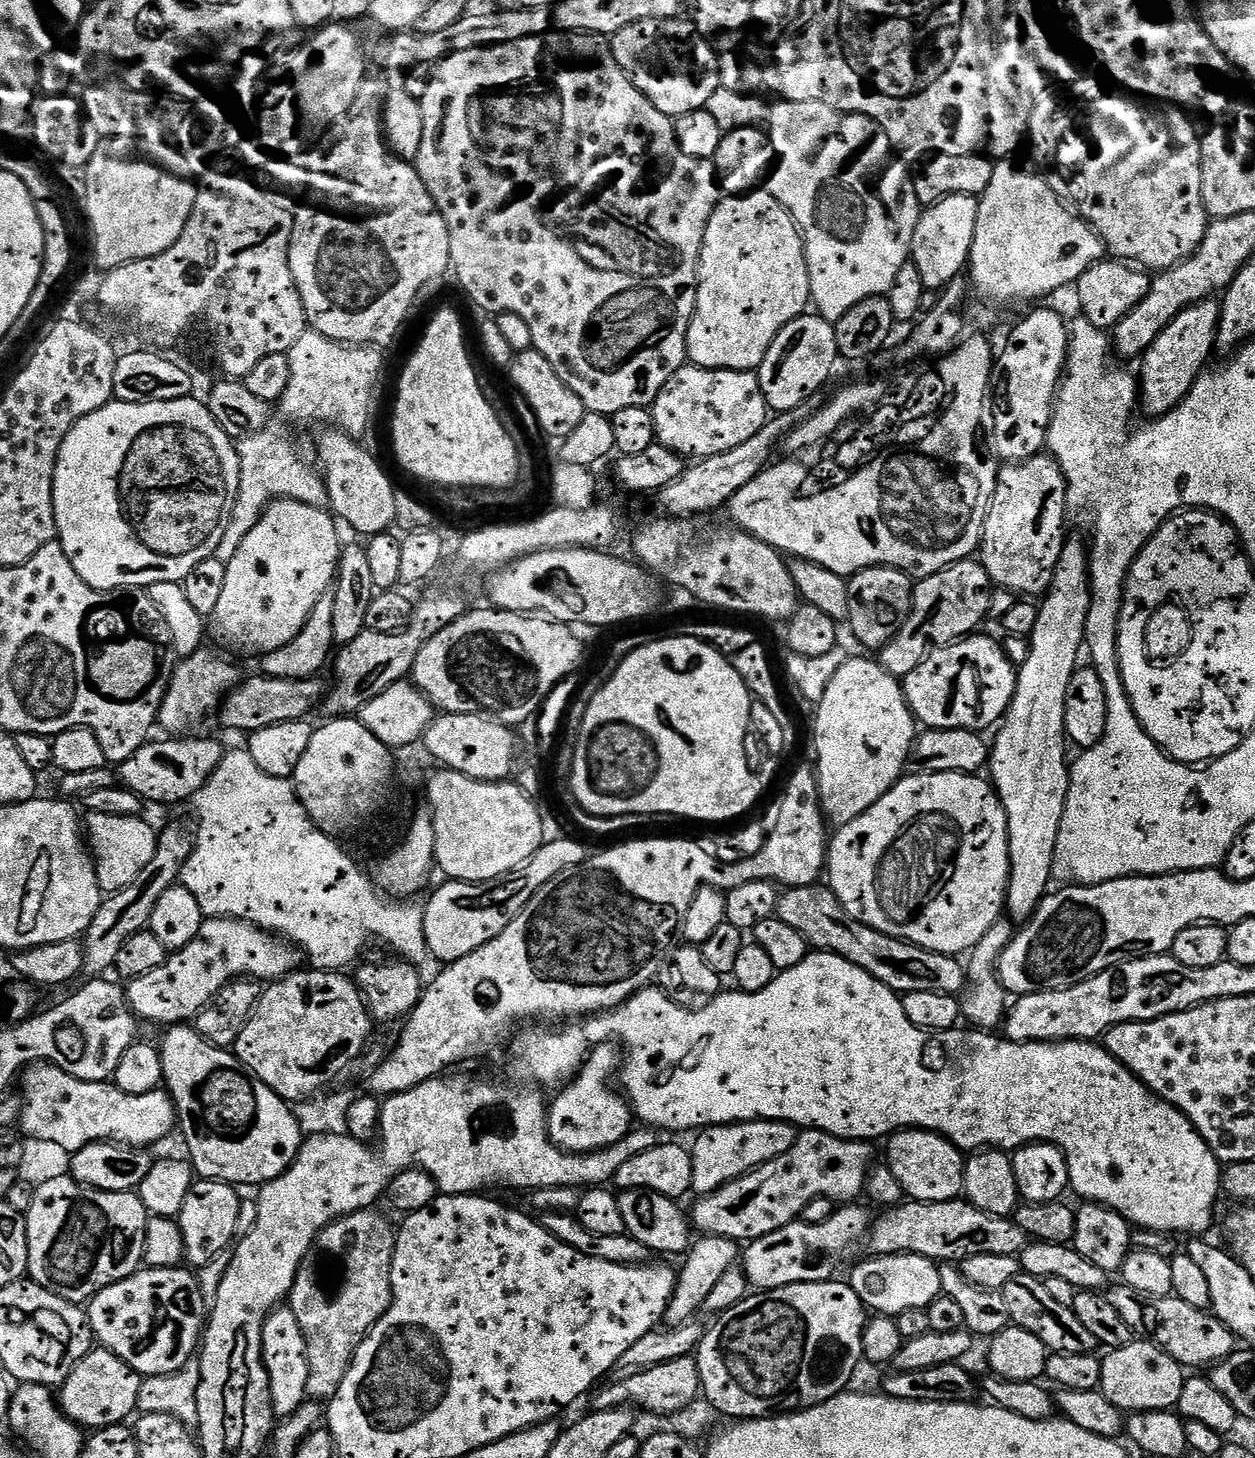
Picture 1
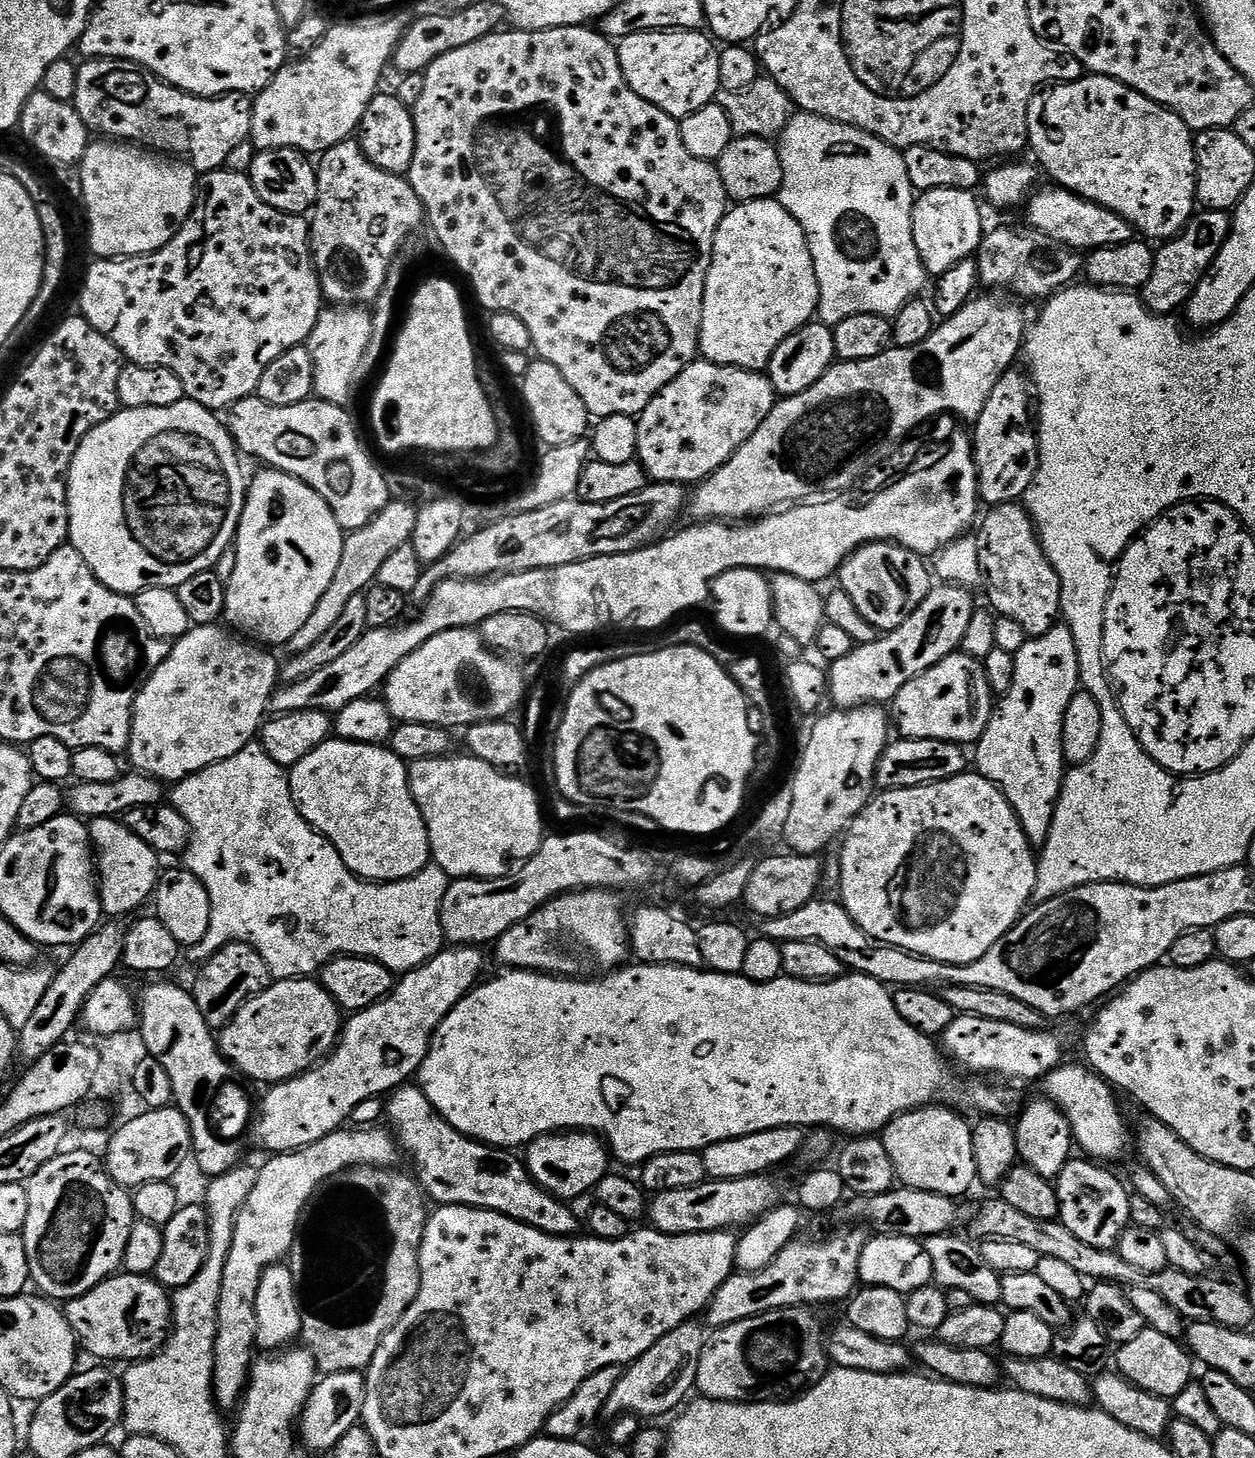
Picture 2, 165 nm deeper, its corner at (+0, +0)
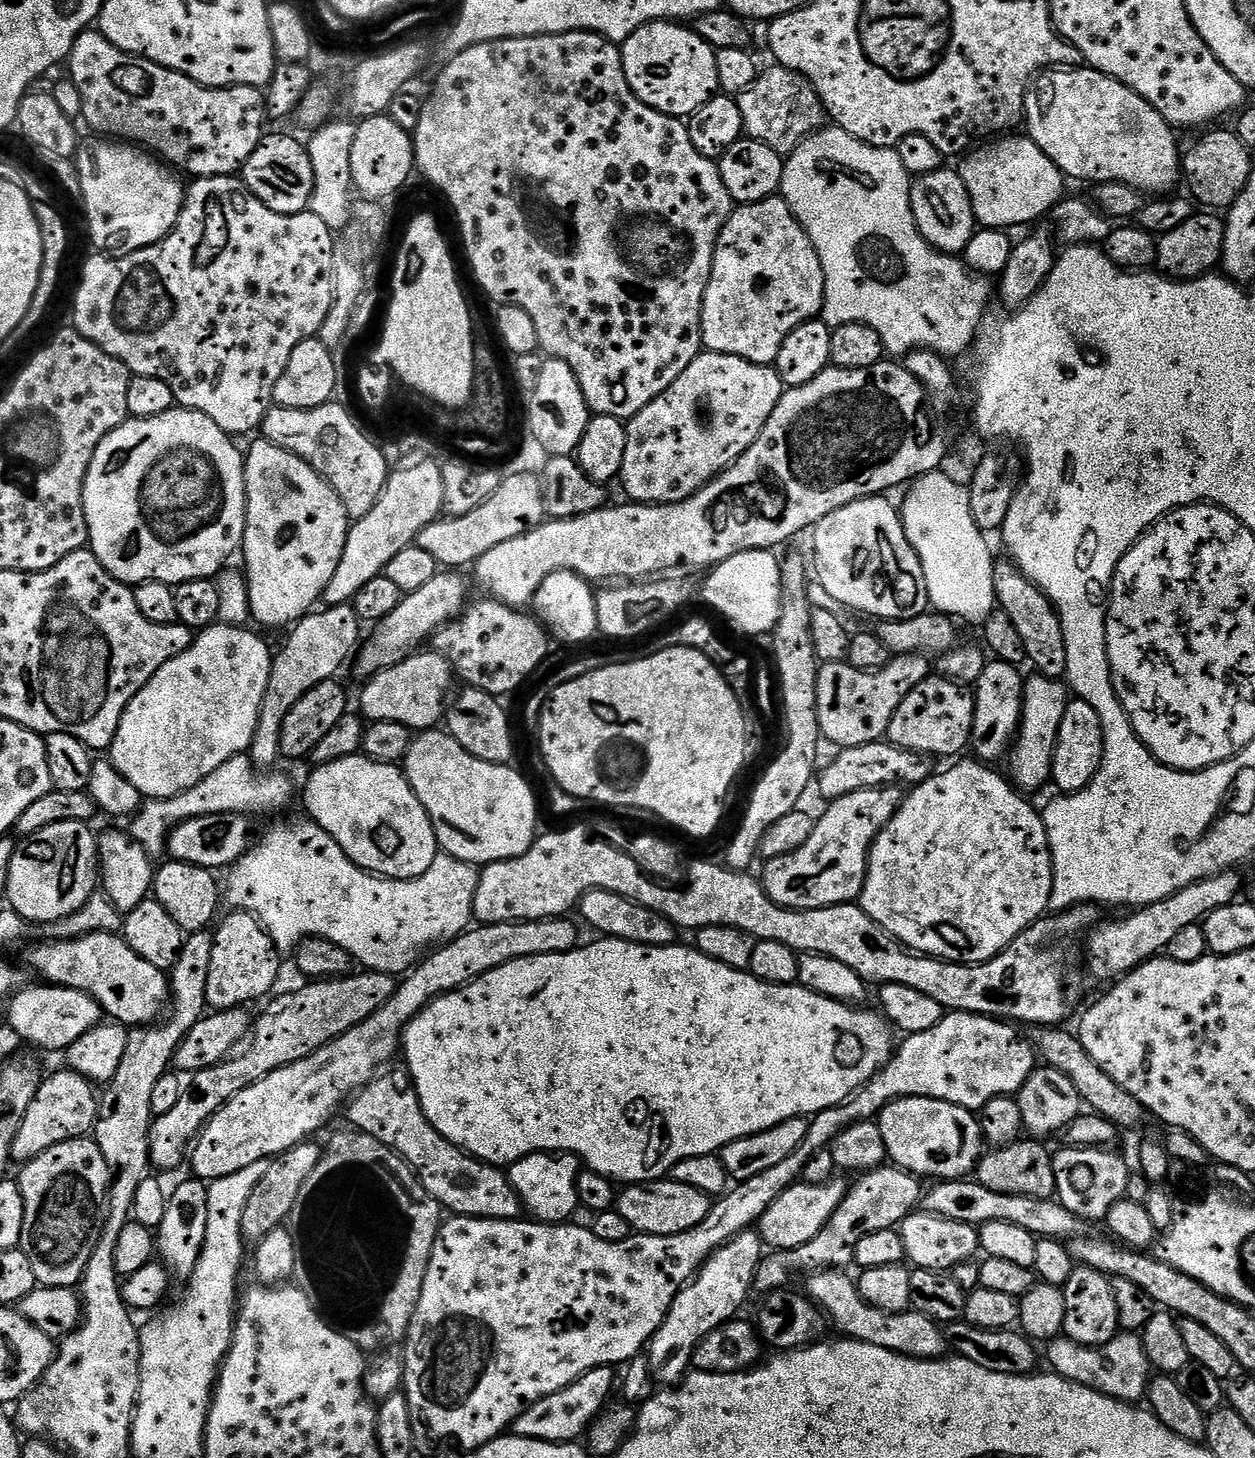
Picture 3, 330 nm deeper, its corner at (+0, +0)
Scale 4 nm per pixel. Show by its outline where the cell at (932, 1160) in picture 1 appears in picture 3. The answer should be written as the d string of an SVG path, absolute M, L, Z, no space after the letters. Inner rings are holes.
M904 1096L882 1109L878 1123L882 1142L886 1142L888 1160L895 1167L928 1182L971 1177L986 1148L975 1111L934 1098Z

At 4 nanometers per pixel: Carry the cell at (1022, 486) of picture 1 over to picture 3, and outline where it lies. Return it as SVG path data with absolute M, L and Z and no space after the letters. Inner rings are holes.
M1015 563L996 564L992 570L992 591L999 611L1010 614L1010 622L1018 626L1022 646L1026 646L1026 660L1033 664L1039 675L1060 680L1066 673L1066 642L1062 634L1062 622L1058 618L1052 599L1037 584L1027 580Z

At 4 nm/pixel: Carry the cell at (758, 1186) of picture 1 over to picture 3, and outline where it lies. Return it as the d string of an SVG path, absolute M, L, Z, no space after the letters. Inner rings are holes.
M671 1178L654 1180L647 1184L627 1185L615 1197L614 1211L622 1214L633 1233L642 1236L677 1236L686 1230L694 1230L709 1214L714 1203L713 1197L694 1190Z

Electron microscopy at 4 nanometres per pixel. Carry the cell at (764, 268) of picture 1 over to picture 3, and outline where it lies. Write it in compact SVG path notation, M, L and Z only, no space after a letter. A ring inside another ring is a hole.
M779 195L762 202L739 205L728 217L712 259L712 277L706 286L700 311L700 339L709 352L730 354L751 364L775 365L782 342L807 320L817 319L824 310L822 262L806 234L794 218L790 206Z

